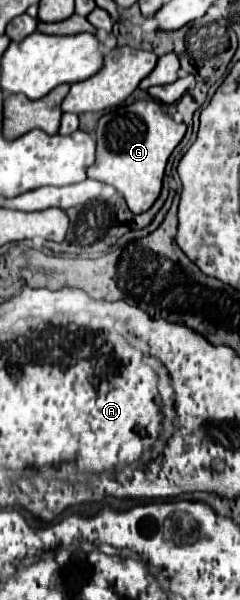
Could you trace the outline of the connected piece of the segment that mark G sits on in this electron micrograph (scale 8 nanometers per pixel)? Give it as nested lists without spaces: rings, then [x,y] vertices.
[[[136,101],[104,113],[96,127],[96,161],[88,167],[88,177],[116,187],[132,213],[144,213],[158,199],[162,177],[170,153],[186,133],[184,123],[176,123],[162,113],[156,101]]]

